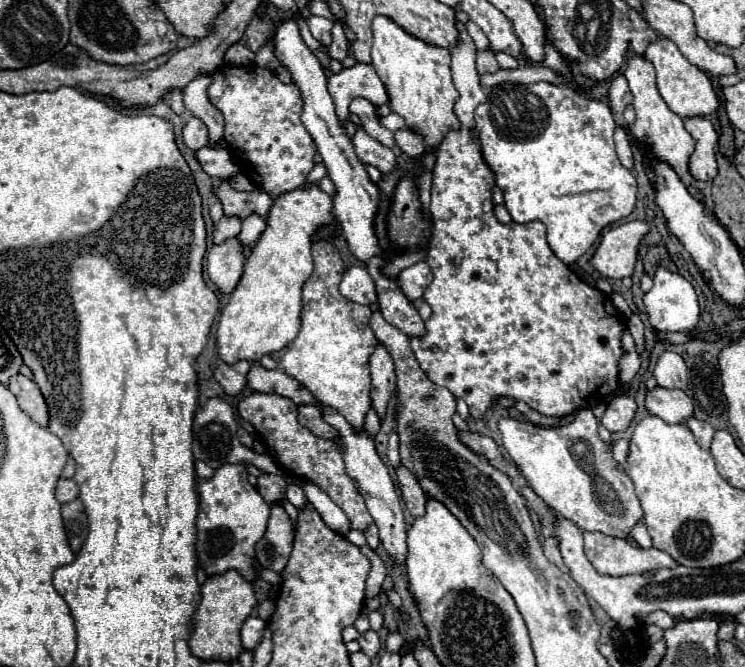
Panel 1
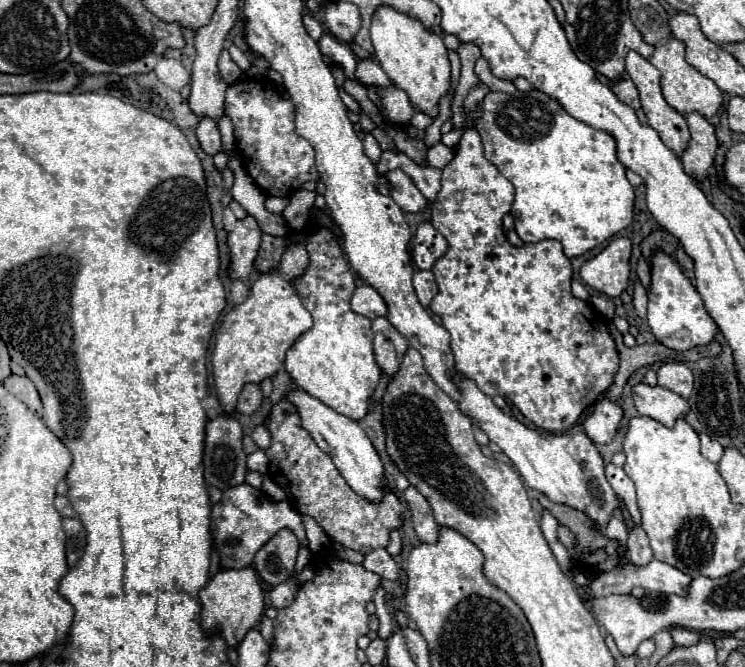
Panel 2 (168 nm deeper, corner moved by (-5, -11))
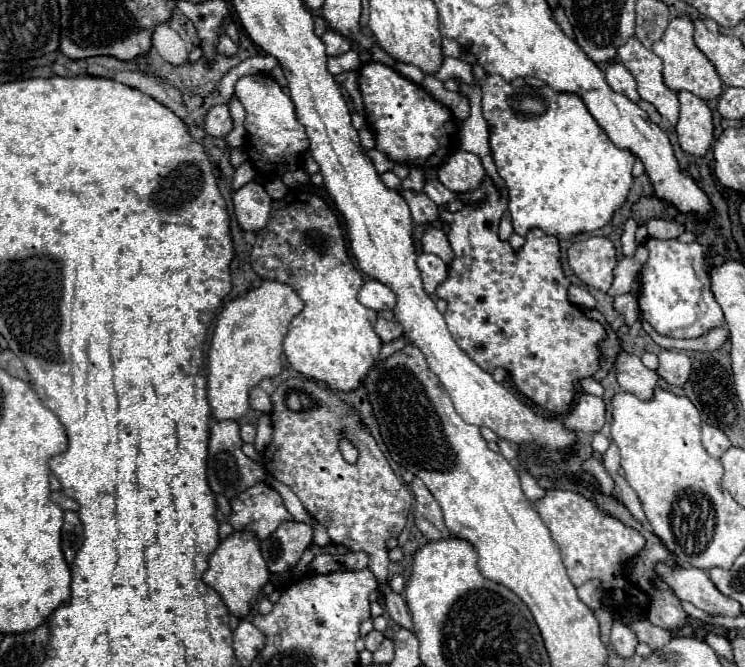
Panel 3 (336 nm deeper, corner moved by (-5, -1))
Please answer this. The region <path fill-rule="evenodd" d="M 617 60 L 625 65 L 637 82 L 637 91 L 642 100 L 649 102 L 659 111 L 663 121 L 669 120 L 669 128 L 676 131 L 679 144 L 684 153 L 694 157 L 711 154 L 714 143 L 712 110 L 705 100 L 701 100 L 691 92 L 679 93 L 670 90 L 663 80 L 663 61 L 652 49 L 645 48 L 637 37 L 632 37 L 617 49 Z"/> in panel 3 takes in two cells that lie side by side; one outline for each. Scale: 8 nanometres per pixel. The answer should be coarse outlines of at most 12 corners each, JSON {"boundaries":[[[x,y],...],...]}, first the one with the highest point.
{"boundaries":[[[632,37],[617,60],[634,76],[640,99],[673,129],[678,93],[664,84],[661,58]],[[686,91],[677,97],[673,130],[681,149],[711,154],[715,140],[708,103]]]}

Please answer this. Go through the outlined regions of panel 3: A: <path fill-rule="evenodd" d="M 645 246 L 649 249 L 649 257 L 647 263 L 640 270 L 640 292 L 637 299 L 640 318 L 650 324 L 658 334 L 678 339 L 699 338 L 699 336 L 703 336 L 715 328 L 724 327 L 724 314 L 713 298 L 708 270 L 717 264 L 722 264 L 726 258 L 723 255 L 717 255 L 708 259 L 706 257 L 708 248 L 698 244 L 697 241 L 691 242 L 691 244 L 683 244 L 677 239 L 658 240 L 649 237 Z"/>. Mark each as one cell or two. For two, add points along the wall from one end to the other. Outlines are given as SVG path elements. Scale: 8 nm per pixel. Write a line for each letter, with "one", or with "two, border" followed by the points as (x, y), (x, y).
A: one

